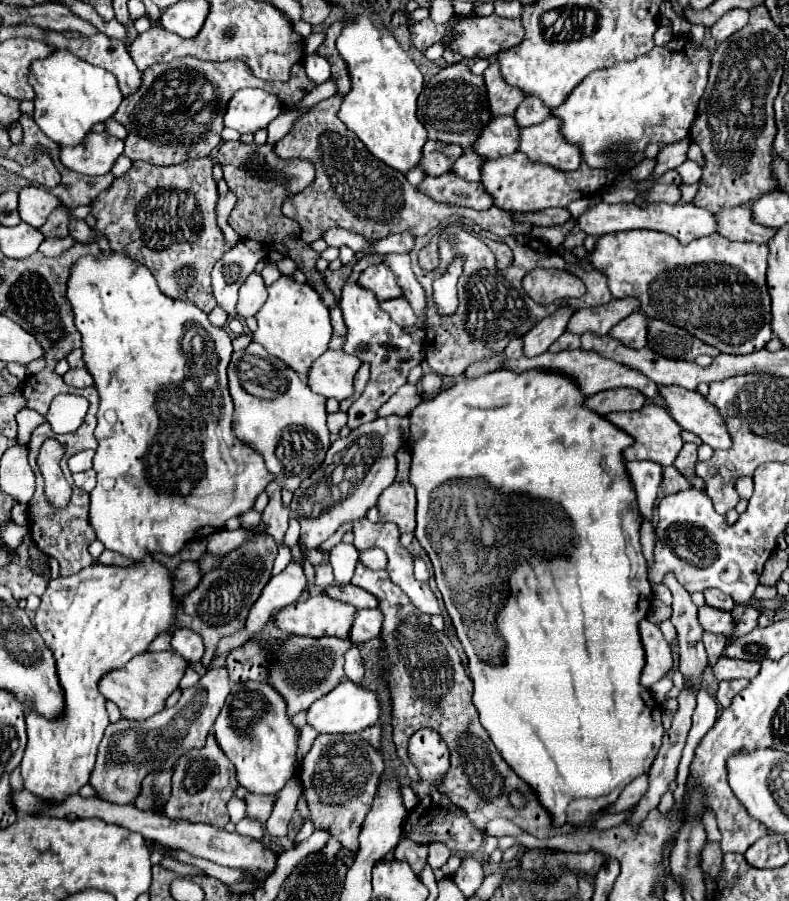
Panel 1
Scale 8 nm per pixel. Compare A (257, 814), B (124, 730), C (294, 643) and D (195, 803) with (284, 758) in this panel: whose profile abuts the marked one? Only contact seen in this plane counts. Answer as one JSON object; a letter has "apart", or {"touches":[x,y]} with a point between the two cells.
{"A":{"touches":[262,794]},"B":{"touches":[221,707]},"C":{"touches":[281,696]},"D":{"touches":[226,756]}}

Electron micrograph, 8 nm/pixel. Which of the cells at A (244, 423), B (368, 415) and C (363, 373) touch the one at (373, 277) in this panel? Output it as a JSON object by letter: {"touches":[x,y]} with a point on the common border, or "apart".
{"A":"apart","B":{"touches":[370,289]},"C":"apart"}

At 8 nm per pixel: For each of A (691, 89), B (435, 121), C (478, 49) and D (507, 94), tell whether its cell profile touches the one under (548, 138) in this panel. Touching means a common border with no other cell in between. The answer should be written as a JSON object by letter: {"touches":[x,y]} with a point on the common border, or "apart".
{"A":{"touches":[565,137]},"B":"apart","C":"apart","D":"apart"}

